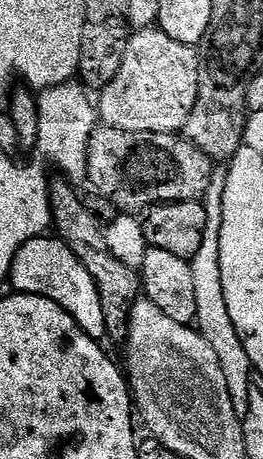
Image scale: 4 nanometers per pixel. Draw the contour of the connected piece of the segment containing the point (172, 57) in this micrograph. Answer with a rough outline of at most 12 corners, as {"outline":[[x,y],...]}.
{"outline":[[160,29],[129,35],[96,114],[176,134],[198,99],[198,51]]}

